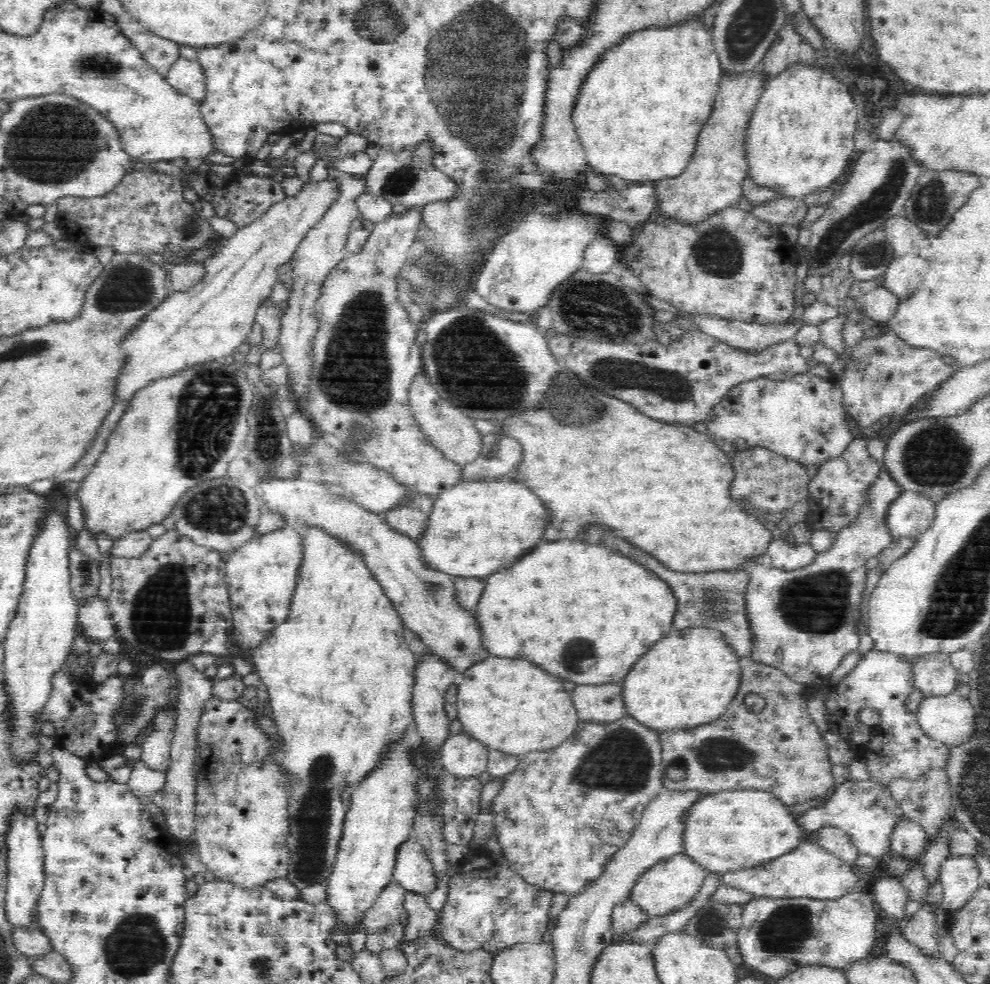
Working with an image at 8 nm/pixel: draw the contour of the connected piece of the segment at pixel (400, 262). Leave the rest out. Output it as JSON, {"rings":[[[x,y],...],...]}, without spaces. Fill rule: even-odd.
{"rings":[[[407,208],[407,209],[406,209],[406,211],[405,211],[405,212],[404,212],[404,213],[400,213],[400,214],[397,214],[397,213],[393,213],[393,214],[392,214],[392,216],[390,216],[390,218],[387,218],[387,219],[386,219],[386,220],[383,220],[383,221],[380,221],[380,222],[378,222],[378,223],[375,223],[375,226],[374,226],[374,228],[373,228],[373,230],[372,230],[372,231],[371,231],[371,233],[370,233],[370,236],[369,236],[369,238],[368,238],[368,239],[367,239],[367,241],[366,241],[366,243],[365,243],[365,244],[364,244],[364,246],[363,246],[363,247],[362,247],[362,250],[361,250],[361,251],[360,251],[360,252],[359,252],[359,253],[358,253],[358,254],[347,254],[347,255],[346,255],[346,256],[345,256],[345,257],[344,257],[344,258],[343,258],[343,260],[342,260],[342,261],[341,261],[341,262],[340,262],[340,264],[338,264],[338,266],[336,266],[336,269],[335,269],[335,270],[332,270],[332,273],[331,273],[331,274],[328,274],[328,277],[327,277],[327,278],[326,278],[326,281],[324,281],[324,286],[322,286],[322,290],[321,290],[321,291],[322,291],[322,294],[320,294],[320,295],[321,295],[321,296],[320,296],[320,297],[319,297],[319,298],[318,298],[318,301],[317,301],[317,302],[316,302],[316,309],[315,309],[315,310],[316,310],[316,313],[315,313],[315,314],[316,314],[316,319],[318,319],[318,332],[317,332],[317,334],[316,334],[316,340],[314,340],[314,357],[316,357],[316,360],[314,360],[314,368],[313,368],[313,374],[312,374],[312,383],[311,383],[311,384],[310,384],[310,394],[308,394],[308,408],[306,408],[306,410],[307,410],[307,414],[308,414],[308,418],[309,418],[309,420],[310,420],[310,421],[311,421],[311,422],[312,422],[312,423],[313,423],[313,424],[314,424],[314,426],[315,426],[315,427],[316,427],[316,429],[317,429],[317,430],[318,430],[318,431],[319,431],[319,433],[330,433],[330,434],[333,434],[333,435],[334,435],[334,436],[336,436],[336,437],[337,437],[337,438],[338,438],[338,440],[341,440],[341,441],[342,441],[342,442],[344,442],[344,441],[345,441],[345,440],[346,440],[346,439],[349,439],[349,436],[350,436],[350,435],[351,435],[351,434],[352,434],[352,433],[353,433],[353,428],[354,428],[354,427],[355,427],[355,426],[356,426],[356,425],[359,425],[359,424],[360,424],[360,423],[362,423],[362,425],[364,425],[364,429],[366,429],[366,431],[370,431],[370,433],[372,433],[372,438],[368,438],[368,440],[364,440],[364,442],[362,442],[362,444],[360,444],[360,449],[362,449],[362,455],[364,455],[364,457],[366,457],[366,462],[368,462],[368,463],[370,463],[370,464],[373,464],[373,465],[374,465],[374,466],[375,466],[375,467],[376,467],[376,468],[379,468],[379,469],[380,469],[380,470],[385,470],[385,471],[386,471],[386,472],[389,472],[389,473],[390,473],[390,474],[392,474],[392,475],[393,475],[393,477],[394,477],[394,478],[395,478],[395,479],[396,479],[396,482],[399,482],[399,483],[400,483],[400,484],[402,484],[402,485],[404,485],[404,486],[406,486],[406,488],[408,488],[408,490],[409,490],[409,491],[411,491],[411,492],[412,492],[412,493],[413,493],[413,494],[423,494],[423,496],[432,496],[432,498],[435,498],[435,497],[436,497],[436,496],[437,496],[437,495],[439,495],[439,494],[440,494],[440,493],[442,493],[442,492],[443,492],[443,491],[444,491],[444,490],[445,490],[445,489],[446,489],[446,488],[447,488],[447,487],[451,487],[451,486],[454,486],[454,485],[455,485],[455,484],[458,484],[458,483],[459,483],[459,482],[460,482],[460,481],[462,481],[462,480],[463,480],[463,476],[462,476],[462,474],[464,474],[464,467],[463,467],[463,466],[462,466],[462,465],[459,465],[459,464],[456,464],[456,463],[455,463],[455,462],[454,462],[454,461],[451,461],[451,460],[450,460],[450,459],[448,459],[448,458],[446,458],[446,457],[445,457],[445,456],[444,456],[444,453],[442,453],[442,451],[440,451],[440,450],[438,450],[438,449],[437,449],[437,448],[436,448],[436,447],[435,447],[435,446],[432,446],[432,445],[431,445],[431,444],[430,444],[430,442],[429,442],[429,440],[428,440],[428,439],[427,439],[427,435],[424,435],[424,434],[423,434],[423,432],[422,432],[422,431],[421,431],[421,430],[420,430],[420,427],[419,427],[419,426],[418,426],[418,425],[417,425],[417,422],[416,422],[416,421],[415,421],[415,418],[414,418],[414,417],[413,417],[413,416],[412,416],[412,413],[411,413],[411,410],[410,410],[410,407],[409,407],[409,405],[408,405],[408,404],[409,404],[409,394],[408,394],[408,389],[409,389],[409,386],[410,386],[410,385],[411,385],[411,384],[412,384],[412,378],[414,378],[414,376],[416,376],[416,374],[418,374],[418,372],[424,372],[424,371],[423,371],[423,368],[422,368],[422,359],[421,359],[421,351],[422,351],[422,350],[421,350],[421,349],[420,349],[420,347],[419,347],[419,345],[418,345],[418,343],[416,343],[416,340],[414,340],[414,338],[416,338],[416,336],[417,336],[417,332],[418,332],[418,327],[417,327],[417,326],[416,326],[416,328],[414,328],[414,323],[412,323],[412,322],[411,322],[411,321],[410,321],[410,318],[409,318],[409,316],[408,316],[408,314],[407,314],[407,313],[406,313],[406,312],[405,312],[405,309],[404,309],[404,308],[402,308],[402,306],[400,306],[400,304],[399,304],[399,298],[398,298],[398,295],[397,295],[397,292],[396,292],[396,291],[395,291],[395,280],[396,280],[396,274],[398,274],[398,272],[399,272],[399,270],[400,270],[400,269],[401,269],[401,268],[403,268],[403,266],[404,266],[404,265],[405,265],[405,264],[406,264],[406,263],[407,263],[407,260],[408,260],[408,259],[409,259],[409,258],[410,258],[410,256],[411,256],[411,255],[412,255],[412,253],[413,253],[413,250],[414,250],[414,249],[416,249],[416,247],[415,247],[415,245],[416,245],[416,241],[417,241],[417,240],[418,240],[418,239],[419,239],[419,238],[420,238],[420,235],[421,235],[421,229],[422,229],[422,217],[421,217],[421,210],[420,210],[420,209],[419,209],[419,208]],[[392,334],[406,334],[406,336],[398,336],[398,338],[406,338],[406,340],[400,340],[400,342],[398,342],[398,340],[394,340],[394,338],[396,338],[396,336],[392,336]]]}

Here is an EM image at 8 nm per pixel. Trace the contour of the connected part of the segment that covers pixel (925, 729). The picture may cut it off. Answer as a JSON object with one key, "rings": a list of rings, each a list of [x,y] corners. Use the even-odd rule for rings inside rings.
{"rings":[[[958,692],[924,697],[914,711],[920,731],[944,745],[964,745],[974,732],[972,703]]]}

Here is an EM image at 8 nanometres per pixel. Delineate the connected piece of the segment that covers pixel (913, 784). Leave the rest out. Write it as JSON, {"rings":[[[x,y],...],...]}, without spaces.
{"rings":[[[930,767],[918,778],[911,780],[910,778],[890,778],[885,788],[890,792],[894,799],[903,810],[904,818],[912,819],[924,827],[928,836],[932,836],[948,817],[951,816],[951,789],[947,772],[942,767]]]}

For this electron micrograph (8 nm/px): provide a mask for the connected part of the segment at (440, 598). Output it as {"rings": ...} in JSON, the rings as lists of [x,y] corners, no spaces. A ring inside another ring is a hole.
{"rings":[[[300,475],[298,478],[286,478],[286,480],[283,478],[264,480],[261,486],[263,487],[263,498],[266,500],[269,509],[284,517],[286,523],[324,527],[328,533],[338,535],[342,541],[346,541],[356,551],[360,551],[364,561],[366,561],[366,566],[374,573],[374,577],[380,581],[384,593],[392,599],[392,603],[398,610],[405,628],[412,630],[414,634],[418,634],[421,642],[426,644],[426,648],[430,650],[429,654],[433,654],[437,660],[441,660],[443,664],[449,666],[453,672],[456,672],[457,678],[471,666],[491,656],[488,649],[484,647],[482,631],[480,631],[475,612],[460,605],[460,601],[456,599],[454,578],[444,571],[429,568],[428,563],[422,557],[420,545],[394,532],[385,523],[383,515],[364,510],[353,500],[348,501],[348,499],[341,498],[334,491],[330,491],[326,483],[305,480]]]}

